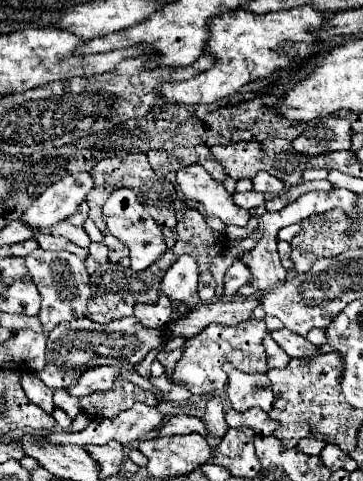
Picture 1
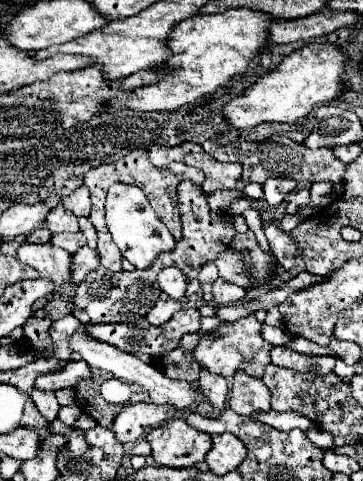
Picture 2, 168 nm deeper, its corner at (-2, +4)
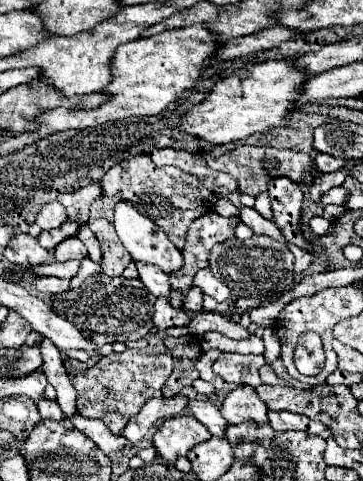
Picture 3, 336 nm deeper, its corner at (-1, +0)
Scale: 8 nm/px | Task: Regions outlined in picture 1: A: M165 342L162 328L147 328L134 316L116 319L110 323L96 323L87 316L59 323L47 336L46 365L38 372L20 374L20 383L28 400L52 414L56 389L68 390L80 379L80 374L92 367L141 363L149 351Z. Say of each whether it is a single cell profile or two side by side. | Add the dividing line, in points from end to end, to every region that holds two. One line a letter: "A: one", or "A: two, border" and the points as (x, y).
A: two, border (36, 372), (44, 382), (55, 390)

